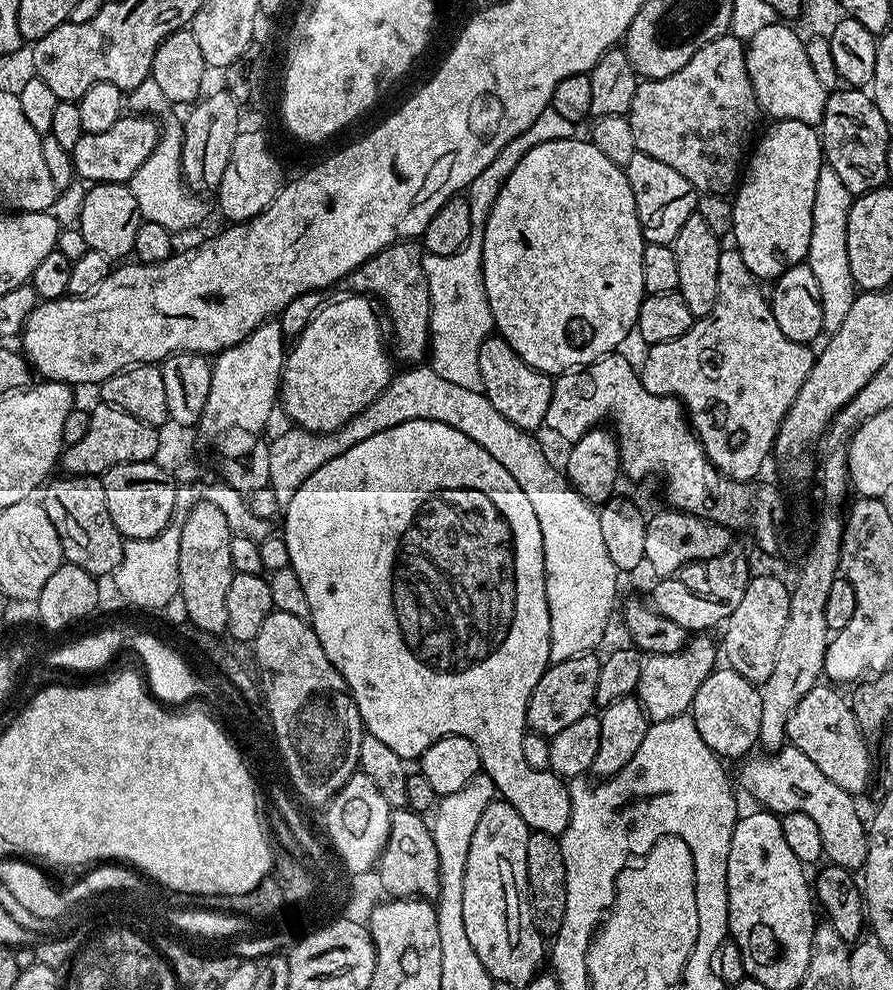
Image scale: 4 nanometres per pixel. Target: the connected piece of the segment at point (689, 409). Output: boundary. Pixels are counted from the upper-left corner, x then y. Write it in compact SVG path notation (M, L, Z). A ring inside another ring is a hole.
M725 247L718 258L718 294L714 298L714 310L710 310L710 314L699 317L693 323L692 328L686 330L686 334L682 334L670 342L651 345L647 349L648 357L645 358L644 365L639 365L638 368L642 386L646 386L646 390L650 390L650 394L675 396L684 405L686 415L696 435L700 437L700 443L704 445L704 453L708 455L710 463L724 476L729 476L731 480L745 482L755 481L759 477L756 475L759 474L760 467L767 462L768 455L770 457L773 455L778 430L782 426L794 398L798 398L798 390L802 390L802 382L806 382L814 359L814 352L811 352L813 349L809 345L790 342L790 338L786 338L786 334L782 334L782 330L778 330L778 322L774 322L769 297L766 295L765 289L763 292L760 288L763 288L761 281L757 280L756 275L749 270L746 262L742 262L742 254L736 251L735 247Z

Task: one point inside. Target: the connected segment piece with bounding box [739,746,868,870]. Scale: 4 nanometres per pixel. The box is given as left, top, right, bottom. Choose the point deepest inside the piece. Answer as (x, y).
(784, 781)

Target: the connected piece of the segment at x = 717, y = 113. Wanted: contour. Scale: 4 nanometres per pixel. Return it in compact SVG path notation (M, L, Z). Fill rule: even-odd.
M719 36L714 42L702 46L682 70L661 80L645 79L636 85L636 97L627 115L630 130L634 130L636 150L678 170L678 174L689 180L700 194L728 194L737 187L746 153L754 140L752 131L756 128L756 119L762 116L746 70L745 51L745 45L736 36Z

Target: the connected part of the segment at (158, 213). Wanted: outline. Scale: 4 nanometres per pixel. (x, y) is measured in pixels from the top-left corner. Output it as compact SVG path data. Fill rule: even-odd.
M179 119L163 121L160 141L154 146L154 154L150 154L150 158L138 166L130 181L134 202L138 202L141 217L158 222L158 226L166 226L166 230L173 234L194 227L204 216L204 204L200 201L203 199L197 193L188 191L184 175L180 172L183 137L184 129Z

